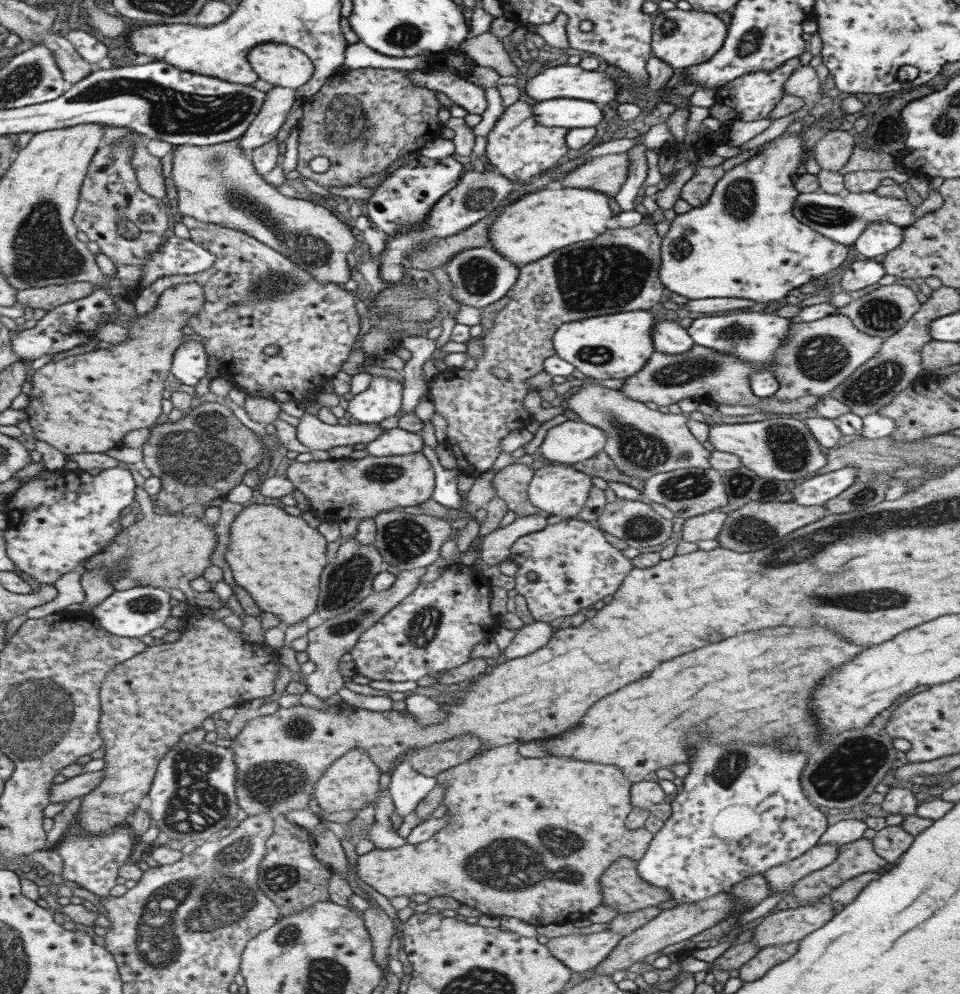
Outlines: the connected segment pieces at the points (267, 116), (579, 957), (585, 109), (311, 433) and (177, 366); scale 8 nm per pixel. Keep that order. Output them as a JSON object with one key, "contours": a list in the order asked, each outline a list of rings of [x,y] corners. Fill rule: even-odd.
{"contours":[[[[273,86],[266,92],[266,100],[262,110],[259,110],[256,120],[239,139],[239,148],[246,154],[256,148],[264,147],[268,142],[276,139],[276,136],[286,120],[286,115],[292,106],[296,90]]],[[[605,929],[592,934],[570,934],[551,938],[545,945],[568,969],[584,972],[604,962],[624,936]]],[[[555,98],[534,103],[534,118],[541,126],[576,129],[596,128],[604,121],[604,110],[599,103],[575,99]]],[[[305,413],[296,427],[297,439],[310,450],[328,450],[334,446],[367,444],[376,440],[387,430],[378,424],[351,421],[348,425],[328,424],[319,420],[315,414]]],[[[196,340],[186,341],[174,350],[171,373],[186,386],[196,386],[208,374],[208,354]]]]}

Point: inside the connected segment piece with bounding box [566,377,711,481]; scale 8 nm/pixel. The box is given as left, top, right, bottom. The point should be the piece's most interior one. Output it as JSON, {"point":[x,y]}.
{"point":[641,442]}

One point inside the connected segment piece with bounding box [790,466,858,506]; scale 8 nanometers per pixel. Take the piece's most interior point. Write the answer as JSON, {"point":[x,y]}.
{"point":[817,490]}

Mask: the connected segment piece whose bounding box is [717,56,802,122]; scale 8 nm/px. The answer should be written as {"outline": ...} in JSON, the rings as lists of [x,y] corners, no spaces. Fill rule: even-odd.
{"outline":[[[800,56],[788,60],[786,64],[782,64],[780,68],[772,70],[772,72],[750,72],[750,74],[744,74],[732,82],[721,86],[717,89],[717,102],[724,104],[724,106],[730,106],[738,113],[737,120],[752,122],[760,119],[767,118],[768,114],[772,112],[772,109],[780,102],[780,99],[784,94],[784,82],[788,80],[788,77],[792,73],[802,66],[800,64]]]}

